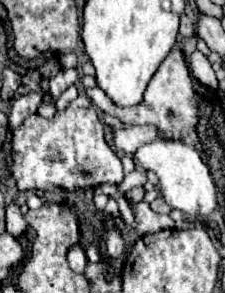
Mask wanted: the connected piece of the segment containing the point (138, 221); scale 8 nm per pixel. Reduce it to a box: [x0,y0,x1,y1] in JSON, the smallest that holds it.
[133,201,175,237]

